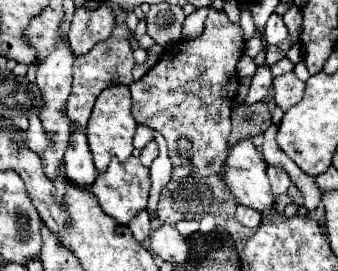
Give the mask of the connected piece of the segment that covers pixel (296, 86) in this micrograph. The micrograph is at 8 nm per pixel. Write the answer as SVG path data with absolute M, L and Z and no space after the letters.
M286 73L282 77L274 77L274 101L282 111L288 111L292 105L302 101L304 95L304 83L294 75Z

